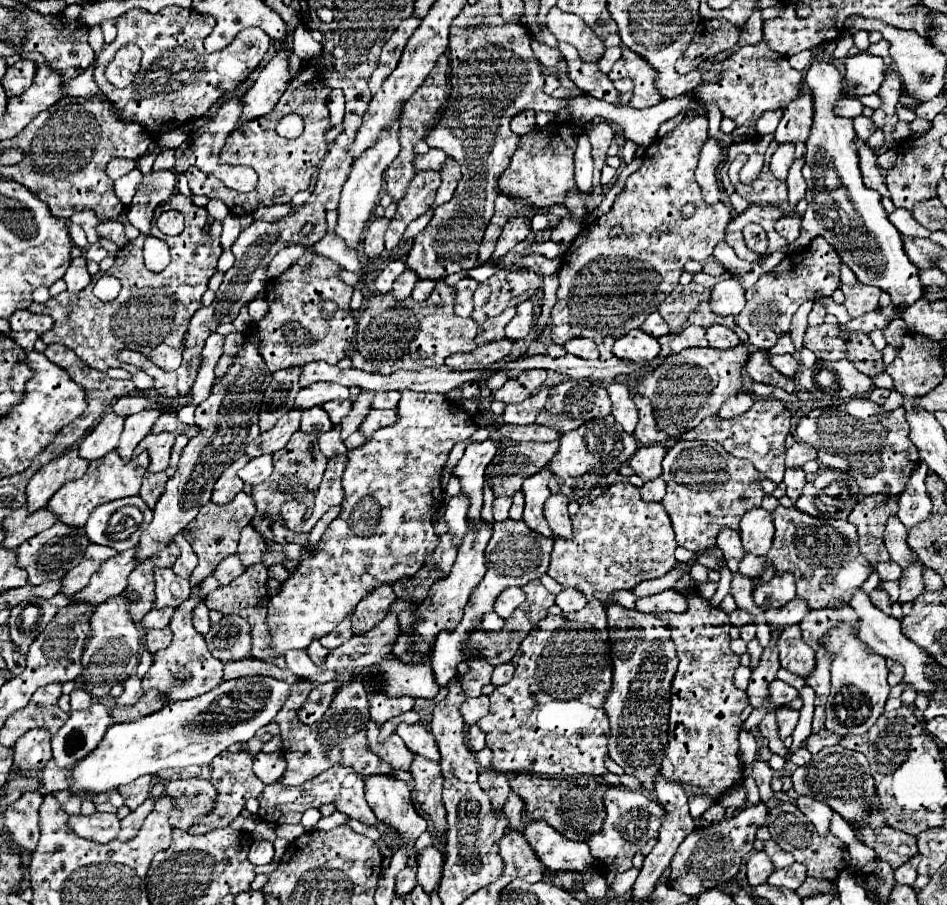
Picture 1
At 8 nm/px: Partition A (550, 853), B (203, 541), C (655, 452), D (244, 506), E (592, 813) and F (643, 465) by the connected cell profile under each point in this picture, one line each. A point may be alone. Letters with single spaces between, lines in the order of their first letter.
A
B D
C F
E

